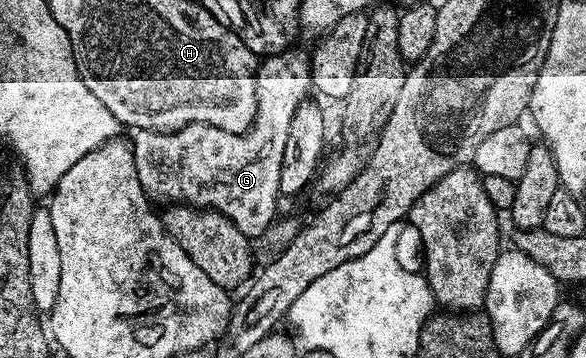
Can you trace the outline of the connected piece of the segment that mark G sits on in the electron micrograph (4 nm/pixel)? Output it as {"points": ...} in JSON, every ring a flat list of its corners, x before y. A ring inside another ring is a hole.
{"points":[[285,53,283,55,269,55,259,64,258,75,262,80,262,102,256,109,256,120,252,122,252,126,242,135,235,135,229,131,223,131,217,127,211,127,205,123,195,123,194,125,186,125,180,127,176,131,141,131,135,132,136,139,131,140,132,152,134,153,134,161,138,169,138,181,142,185,145,195,157,204,163,205,191,205,193,207,203,207,209,211,219,211,221,215,228,218,233,225,243,234,249,237,260,237,264,234,269,226,277,218,276,202,282,199,280,194,280,174,282,173,282,153,286,153,286,137,290,137,290,120,294,118,294,109,302,102,309,98,308,91,313,90,312,85,312,68,307,58,299,59,293,53]]}

